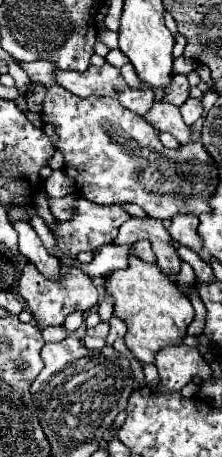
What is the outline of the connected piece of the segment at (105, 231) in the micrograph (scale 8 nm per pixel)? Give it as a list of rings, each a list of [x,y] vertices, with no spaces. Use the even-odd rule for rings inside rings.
[[[77,198],[75,204],[73,204],[73,216],[71,220],[67,222],[57,222],[51,232],[57,240],[57,246],[61,250],[63,256],[71,258],[71,260],[77,260],[77,254],[79,252],[95,252],[99,246],[103,244],[111,244],[119,232],[119,226],[129,220],[131,216],[121,210],[123,206],[121,204],[113,204],[113,206],[97,206],[85,198]]]

